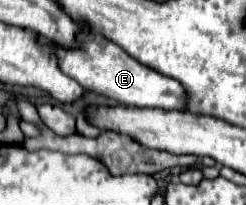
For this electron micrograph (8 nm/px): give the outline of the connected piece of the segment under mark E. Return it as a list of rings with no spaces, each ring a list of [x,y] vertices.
[[[83,34],[79,42],[81,42],[81,48],[75,48],[75,50],[65,50],[57,46],[57,54],[59,54],[61,70],[73,80],[77,80],[83,88],[89,88],[89,92],[103,94],[127,106],[187,112],[189,96],[177,80],[163,76],[153,68],[143,66],[141,62],[131,58],[121,46],[117,46],[115,42],[107,40],[101,34]]]

